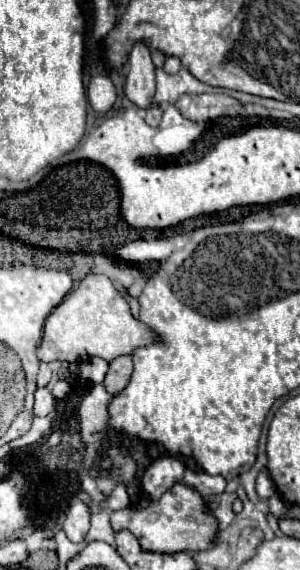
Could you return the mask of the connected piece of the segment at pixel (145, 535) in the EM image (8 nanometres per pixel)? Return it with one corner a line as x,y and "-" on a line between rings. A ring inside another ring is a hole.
173,485
159,501
151,503
147,509
121,509
111,513
111,525
115,531
129,529
143,549
159,553
177,553
177,551
205,551
211,549
217,541
219,521
209,513
205,497
185,485

